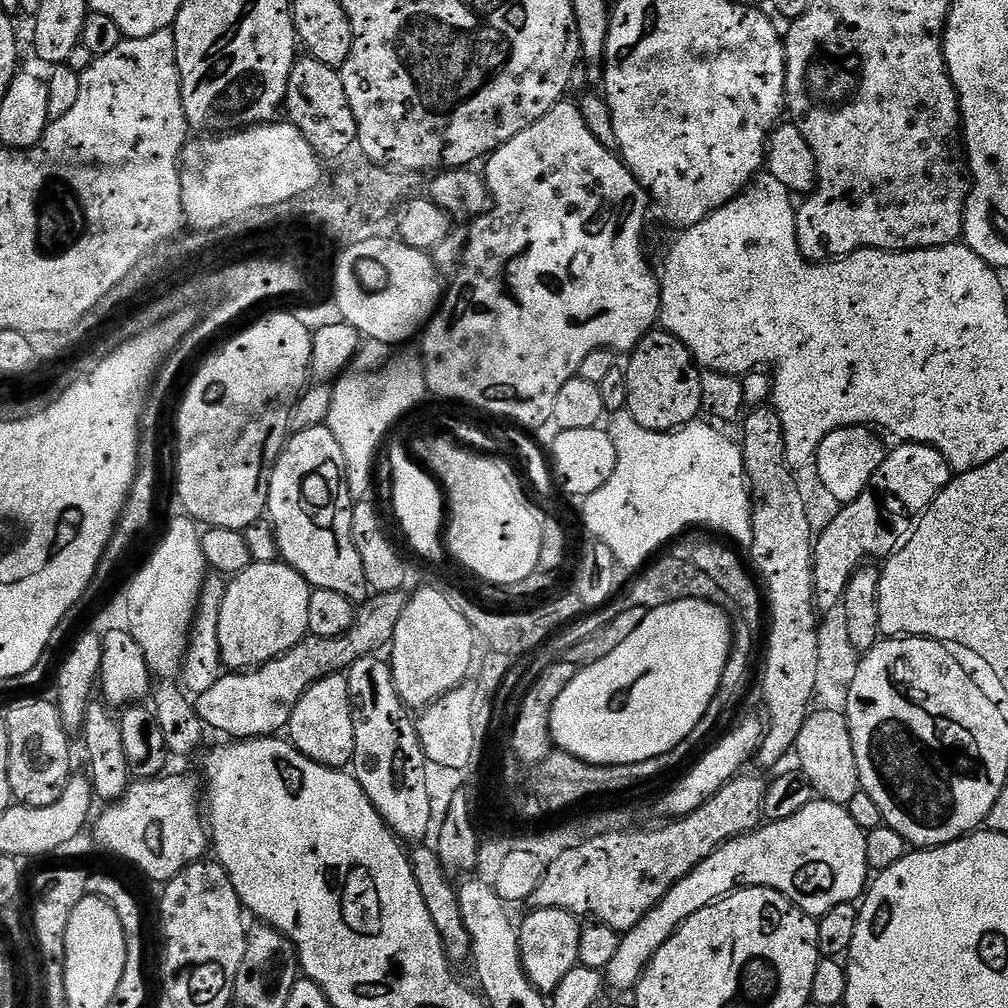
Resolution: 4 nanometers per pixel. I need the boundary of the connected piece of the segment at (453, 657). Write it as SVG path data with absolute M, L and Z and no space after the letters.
M420 588L409 595L401 618L394 628L390 643L392 681L409 710L423 710L447 692L461 687L472 668L478 637L470 622L450 602L447 591L440 588Z

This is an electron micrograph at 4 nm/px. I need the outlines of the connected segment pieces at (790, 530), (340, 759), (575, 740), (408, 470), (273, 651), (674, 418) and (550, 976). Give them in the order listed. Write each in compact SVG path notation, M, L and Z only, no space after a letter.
M753 407L743 417L743 422L744 471L748 474L752 498L750 564L766 589L766 612L770 620L772 616L772 625L768 628L768 661L764 664L767 728L754 760L757 765L772 768L795 749L796 739L810 714L816 694L820 630L816 620L814 530L810 518L806 518L802 494L798 494L796 472L788 467L784 431L776 409Z
M335 674L314 682L294 707L286 736L299 752L306 754L306 758L328 768L347 769L354 754L354 718L347 675Z
M702 600L671 602L669 605L658 606L657 609L648 611L642 624L638 626L638 630L635 630L634 634L630 635L630 638L626 642L615 647L606 658L598 658L593 664L583 665L577 671L576 677L562 690L562 694L558 694L548 720L548 731L552 733L553 745L561 753L574 756L578 760L584 760L588 764L597 764L598 766L637 764L638 762L646 762L650 759L667 757L667 752L669 754L675 753L680 743L692 733L694 726L698 726L698 722L702 722L702 718L706 714L710 702L714 702L715 696L718 694L719 684L722 682L727 660L731 656L733 643L734 624L732 620L728 621L727 615L729 613L725 609Z
M396 442L390 448L390 500L394 504L396 518L408 536L409 544L417 552L430 560L438 559L444 554L442 540L438 532L444 524L444 496L439 483L410 455L404 445Z
M251 564L227 581L217 640L223 667L228 670L258 669L286 654L309 635L310 598L314 589L289 564Z
M663 330L647 332L627 357L627 412L646 430L672 432L701 415L703 398L702 369L690 350L674 334Z
M537 908L529 911L524 921L519 921L520 953L524 969L532 985L545 994L552 994L562 978L580 964L579 938L581 921L572 913L557 908Z

